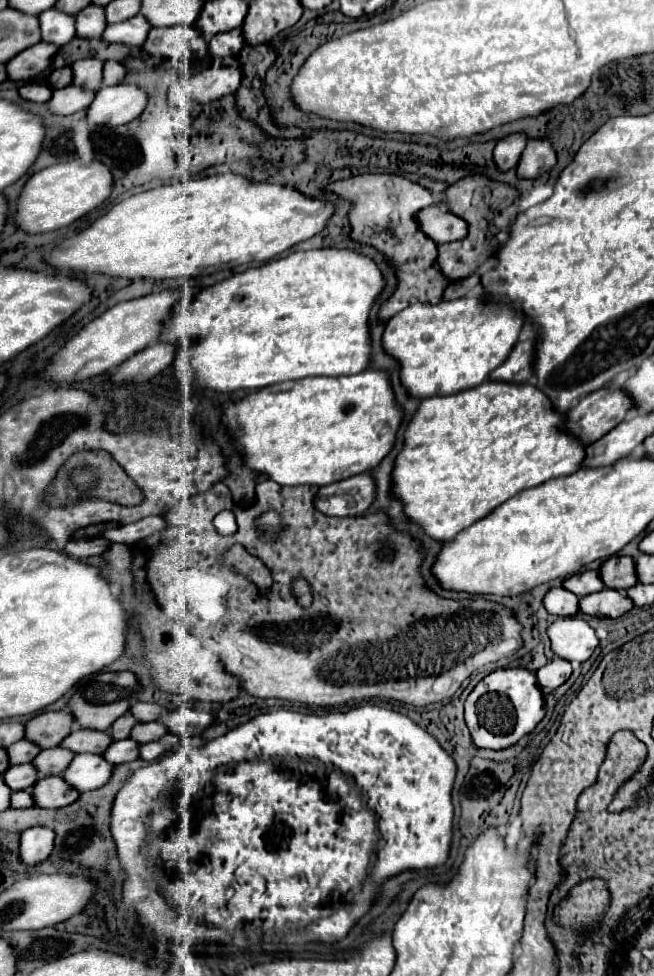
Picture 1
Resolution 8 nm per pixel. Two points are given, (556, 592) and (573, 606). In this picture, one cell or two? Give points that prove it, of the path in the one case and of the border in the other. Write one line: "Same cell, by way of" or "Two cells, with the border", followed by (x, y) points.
Same cell, by way of (567, 595)

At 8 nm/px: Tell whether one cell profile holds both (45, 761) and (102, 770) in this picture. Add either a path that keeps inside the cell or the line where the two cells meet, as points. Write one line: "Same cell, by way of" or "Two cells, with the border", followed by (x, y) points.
Two cells, with the border (61, 776), (73, 760), (73, 757), (75, 757), (75, 754)

